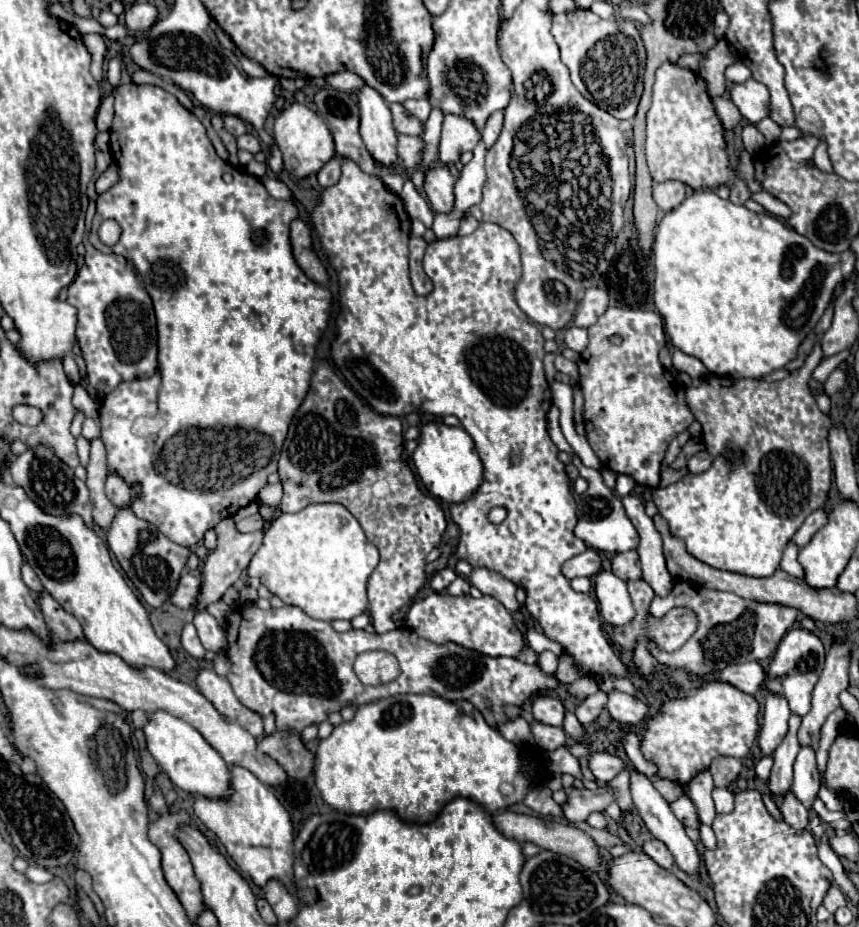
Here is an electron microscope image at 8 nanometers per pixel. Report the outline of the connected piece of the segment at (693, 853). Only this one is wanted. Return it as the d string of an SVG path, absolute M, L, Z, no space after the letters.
M628 766L628 774L630 774L630 794L632 794L632 802L638 810L638 816L644 820L646 828L652 832L654 838L662 840L666 844L666 848L672 852L672 856L676 858L676 864L692 878L698 878L700 876L700 866L702 866L702 860L700 860L700 854L696 850L696 844L686 836L686 830L682 826L682 822L672 814L670 810L670 804L660 796L660 792L654 788L654 784L642 774L638 772L636 768Z

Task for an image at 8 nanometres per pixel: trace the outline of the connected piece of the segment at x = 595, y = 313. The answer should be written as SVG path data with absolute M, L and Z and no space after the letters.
M588 288L584 300L578 302L572 324L578 328L590 328L608 308L608 294L602 288Z

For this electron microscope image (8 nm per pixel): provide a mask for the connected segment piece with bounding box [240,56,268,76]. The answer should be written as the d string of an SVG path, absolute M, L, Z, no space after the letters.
M240 56L240 62L242 62L242 68L244 68L244 72L246 72L248 76L266 76L266 74L268 74L258 62L252 62L252 60L246 58L246 56Z

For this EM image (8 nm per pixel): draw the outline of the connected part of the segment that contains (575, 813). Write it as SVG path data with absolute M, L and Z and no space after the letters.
M600 786L598 790L576 790L576 788L568 788L566 792L566 802L560 804L566 820L570 822L582 822L588 818L590 812L596 810L604 810L610 802L614 800L612 792L604 786Z

